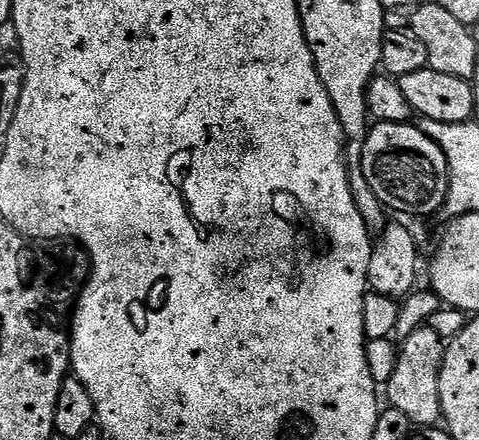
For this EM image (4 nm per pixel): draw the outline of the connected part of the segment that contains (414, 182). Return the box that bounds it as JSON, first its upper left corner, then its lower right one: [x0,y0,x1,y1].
[362,123,448,215]

